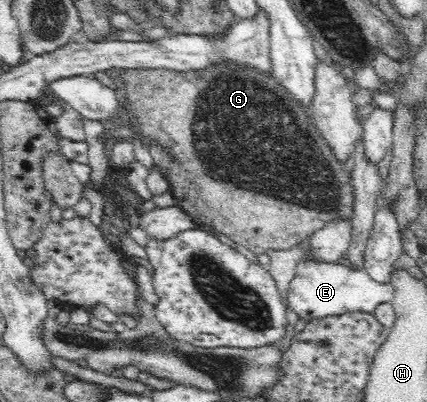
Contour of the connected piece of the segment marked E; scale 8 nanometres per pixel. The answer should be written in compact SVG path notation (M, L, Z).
M304 262L298 268L298 276L292 280L288 290L288 306L308 321L324 317L338 316L351 312L368 312L374 314L382 305L395 301L394 287L390 284L376 282L366 271L352 270L332 264L312 264Z

